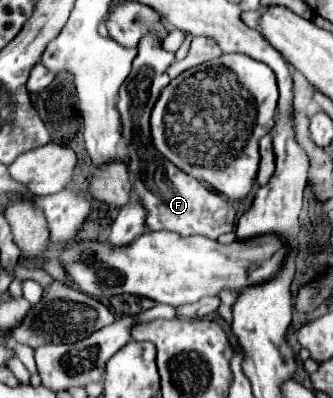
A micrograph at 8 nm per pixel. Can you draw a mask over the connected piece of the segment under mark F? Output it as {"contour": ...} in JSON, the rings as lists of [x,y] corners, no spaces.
{"contour":[[[145,35],[139,43],[139,55],[133,61],[133,69],[119,89],[119,115],[123,123],[123,139],[127,143],[129,171],[133,179],[133,191],[143,201],[147,209],[147,227],[151,231],[175,231],[179,235],[203,235],[207,239],[217,239],[235,227],[235,209],[219,193],[209,191],[197,179],[185,175],[171,161],[157,153],[151,141],[149,115],[161,93],[169,83],[167,67],[173,63],[173,53],[161,49],[161,41],[155,35]]]}

